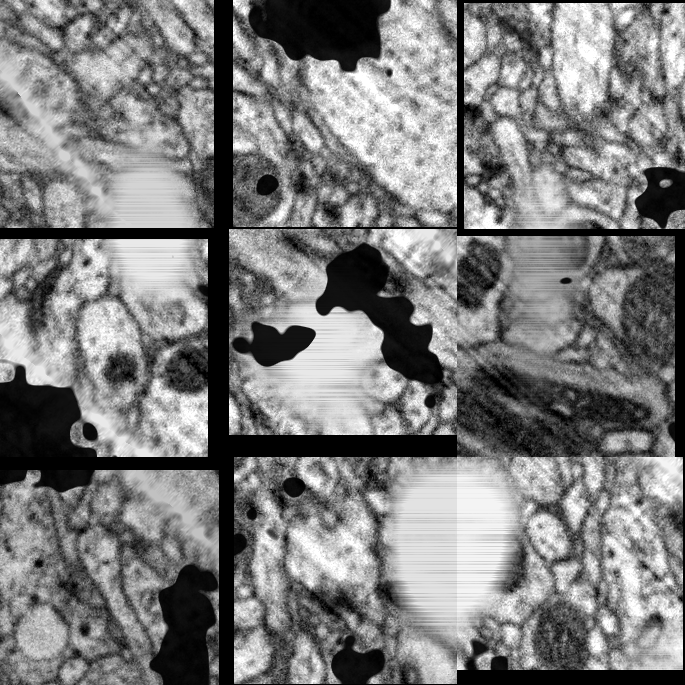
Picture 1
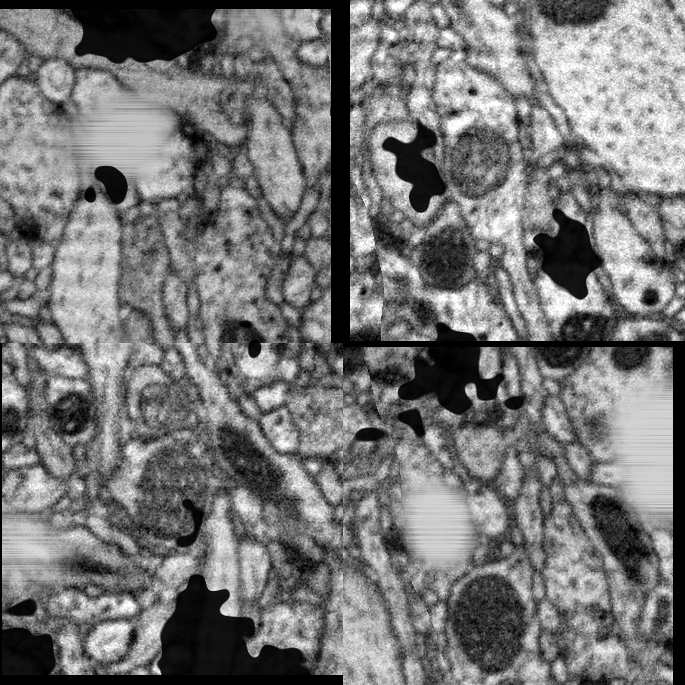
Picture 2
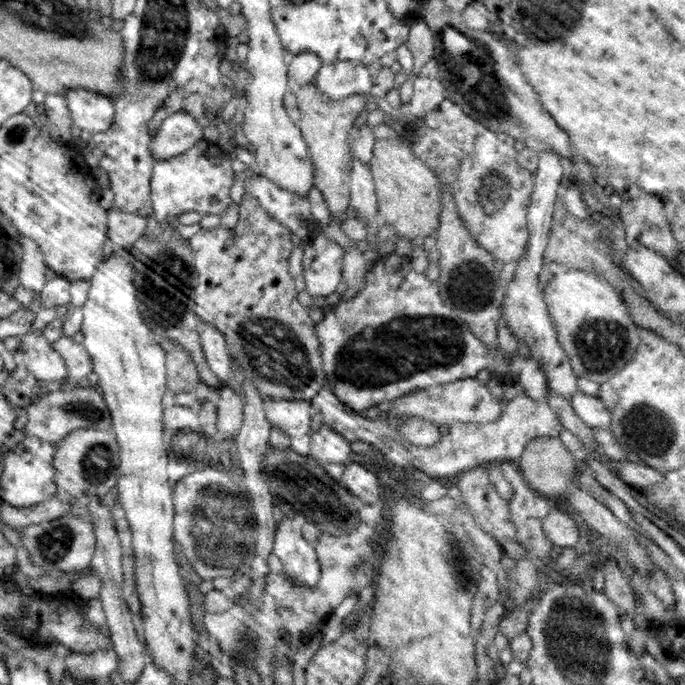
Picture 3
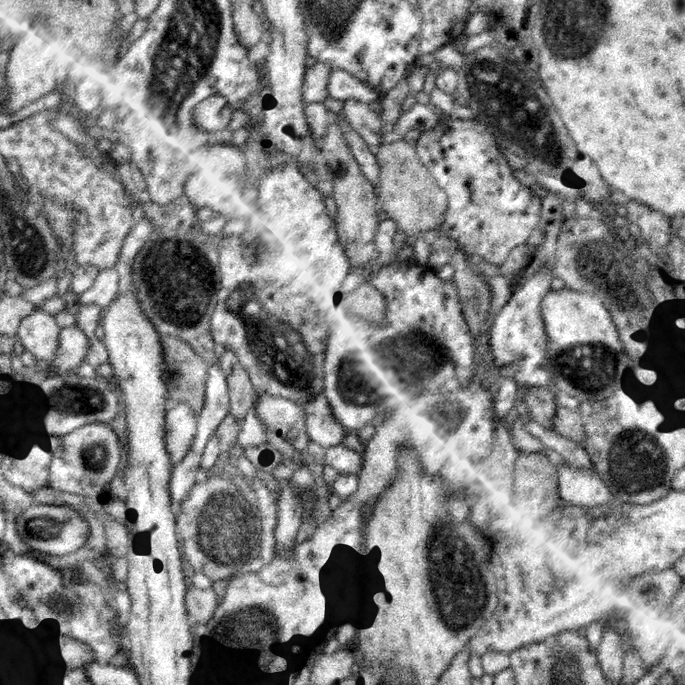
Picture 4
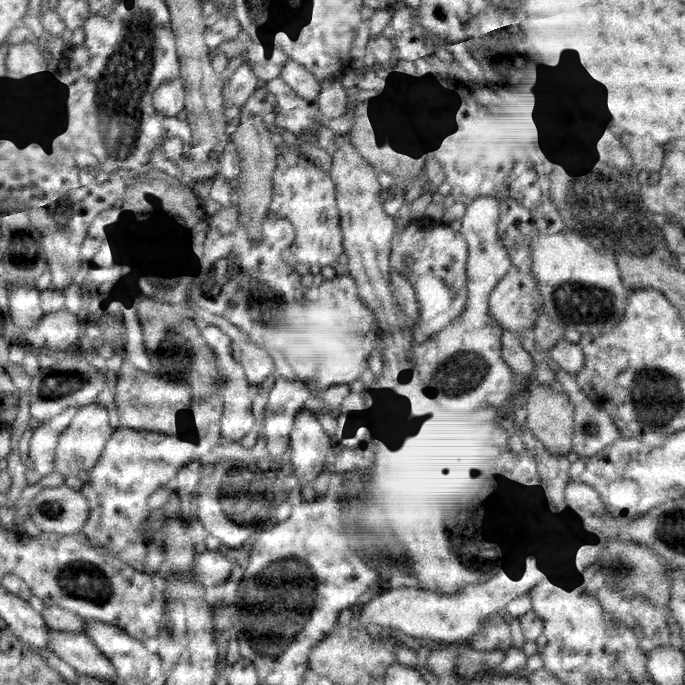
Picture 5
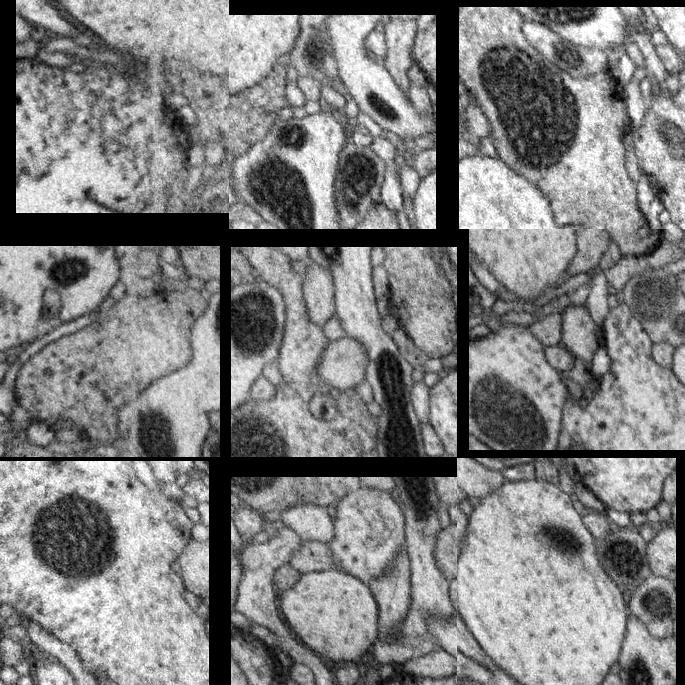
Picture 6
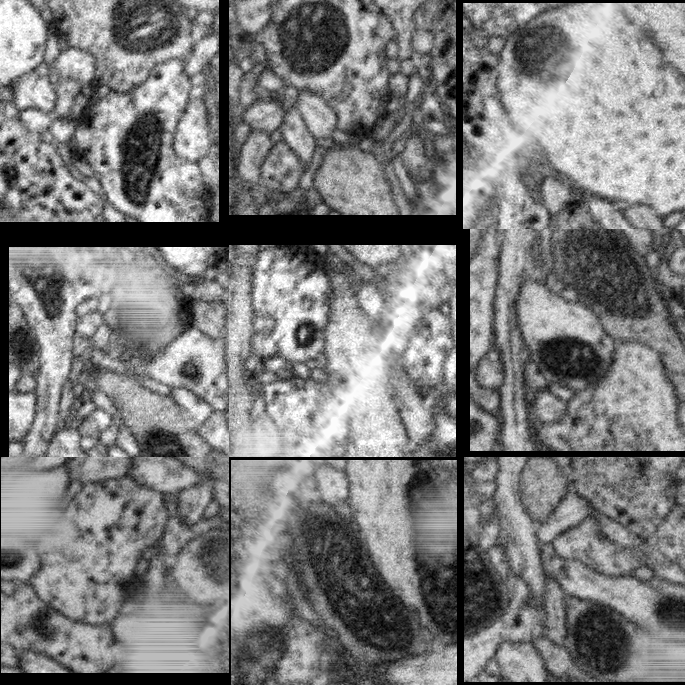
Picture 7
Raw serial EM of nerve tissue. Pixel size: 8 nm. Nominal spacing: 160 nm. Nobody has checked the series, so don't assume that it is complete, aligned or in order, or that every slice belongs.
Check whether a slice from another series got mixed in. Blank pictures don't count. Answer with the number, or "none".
6

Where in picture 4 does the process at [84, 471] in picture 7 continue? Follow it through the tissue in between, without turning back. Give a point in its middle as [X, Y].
[181, 422]

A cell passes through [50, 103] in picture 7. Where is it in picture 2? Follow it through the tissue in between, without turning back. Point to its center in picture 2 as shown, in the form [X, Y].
[99, 96]

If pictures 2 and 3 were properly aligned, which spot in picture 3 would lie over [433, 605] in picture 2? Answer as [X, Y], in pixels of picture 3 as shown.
[521, 625]

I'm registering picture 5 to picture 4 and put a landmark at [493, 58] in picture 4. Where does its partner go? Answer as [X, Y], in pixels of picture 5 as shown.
[442, 20]

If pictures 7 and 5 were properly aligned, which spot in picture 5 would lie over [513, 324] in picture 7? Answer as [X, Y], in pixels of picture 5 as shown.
[504, 264]

